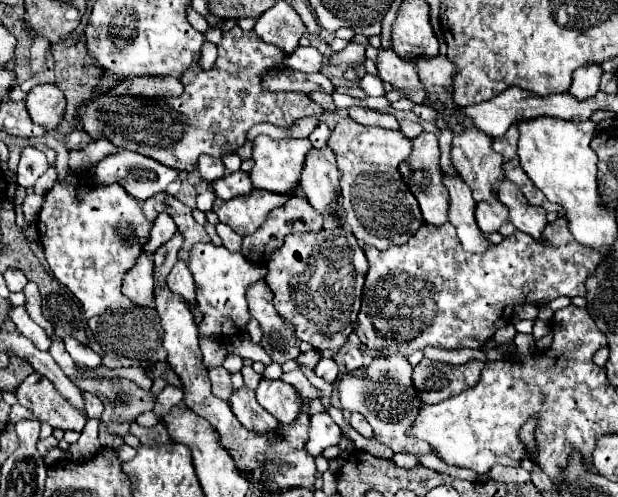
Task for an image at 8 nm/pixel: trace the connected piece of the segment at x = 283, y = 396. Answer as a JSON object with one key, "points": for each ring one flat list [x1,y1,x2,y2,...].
{"points":[[262,380,256,398,278,422,292,424,298,420,304,404,298,390,282,380]]}

